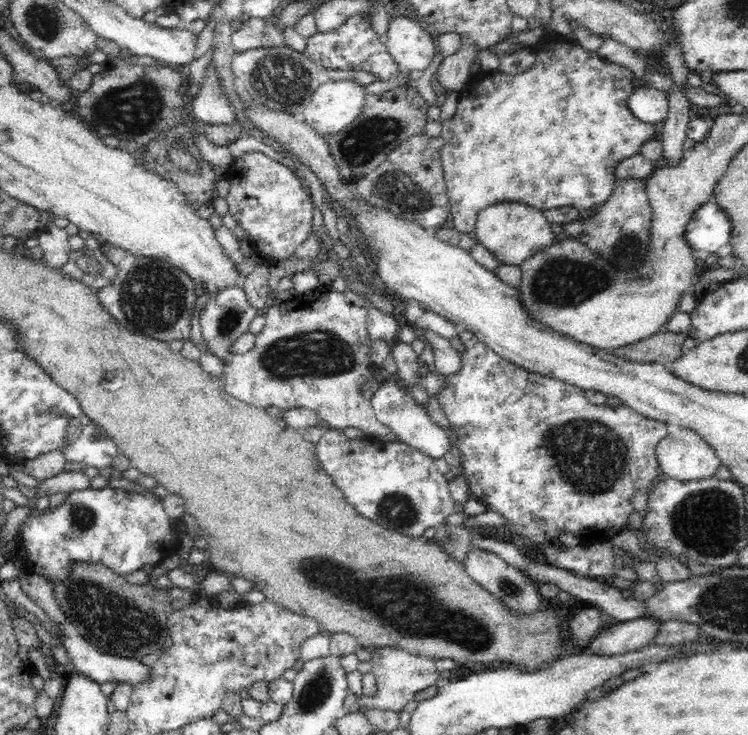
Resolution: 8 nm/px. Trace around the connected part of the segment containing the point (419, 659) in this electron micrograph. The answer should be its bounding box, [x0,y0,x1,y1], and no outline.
[359,648,440,713]

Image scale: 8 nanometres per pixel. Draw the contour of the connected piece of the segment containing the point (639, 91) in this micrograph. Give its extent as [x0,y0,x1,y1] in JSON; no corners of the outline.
[627,86,669,124]

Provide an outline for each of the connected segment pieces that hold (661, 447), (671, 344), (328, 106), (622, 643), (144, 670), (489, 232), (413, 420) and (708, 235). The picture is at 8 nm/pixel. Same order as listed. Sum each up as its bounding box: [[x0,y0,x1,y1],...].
[[655,428,721,480],[612,332,687,364],[303,79,364,137],[586,617,662,657],[53,622,150,685],[472,201,555,266],[371,380,450,460],[685,200,732,253]]

